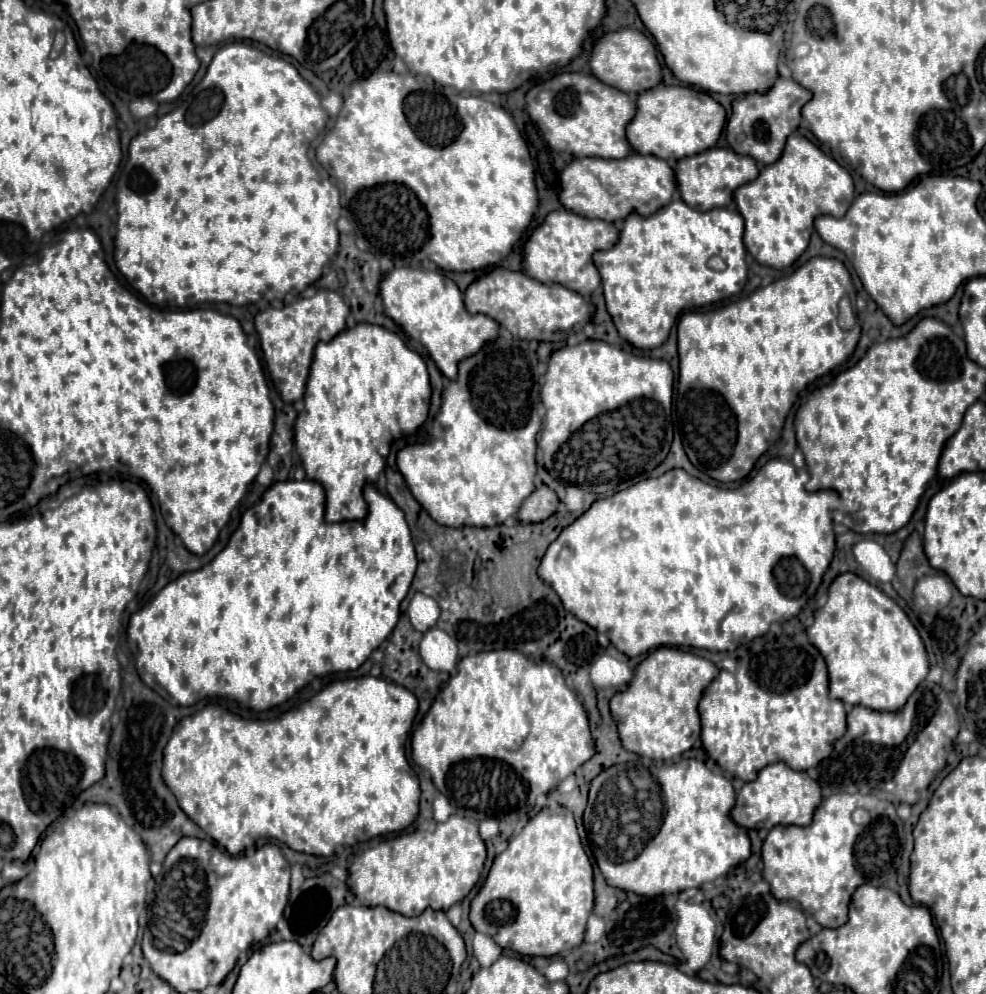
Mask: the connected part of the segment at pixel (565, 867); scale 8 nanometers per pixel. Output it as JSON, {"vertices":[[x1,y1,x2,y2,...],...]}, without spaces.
{"vertices":[[542,809,528,821,518,837,510,839,504,853,494,859,486,883,474,897,470,921,476,931,492,935,502,949,512,949,520,955,554,957,562,951,580,947,584,941,586,921,594,909,594,873,592,863,580,843,576,821,568,809]]}

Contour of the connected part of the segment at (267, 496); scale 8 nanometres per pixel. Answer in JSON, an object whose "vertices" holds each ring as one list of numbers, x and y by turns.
{"vertices":[[310,479,274,483,264,493,262,501,242,515,242,523,234,531,230,543,208,565,174,579,156,595,156,599,150,605,146,605,144,609,140,609,138,613,134,613,130,617,128,645,134,655,138,675,142,677,142,681,148,687,152,687,156,693,168,697,168,701,172,705,192,707,202,699,220,697,220,699,234,701,240,707,250,709,250,711,268,711,268,709,274,709,274,707,286,703,288,699,292,699,300,689,304,689,316,677,326,677,332,673,358,669,370,657,370,653,376,651,386,641,386,637,392,633,392,629,398,623,400,603,410,589,410,583,412,583,412,577,414,577,416,565,418,565,414,543,410,537,410,529,404,519,404,513,402,513,402,509,398,509,394,505,394,501,390,497,384,497,376,487,368,485,366,487,368,517,364,519,364,523,360,523,360,521,326,523,324,521,324,499,326,499,324,489,316,481,310,481]]}

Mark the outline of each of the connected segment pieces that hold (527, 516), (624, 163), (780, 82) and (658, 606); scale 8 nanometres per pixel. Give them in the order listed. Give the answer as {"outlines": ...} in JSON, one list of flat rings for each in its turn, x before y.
{"outlines":[[[540,485,520,507,518,511,518,517,522,523,540,523,540,521,546,521,550,515,556,513,560,505,560,499,558,495,548,489,546,485]],[[632,153,624,159,584,157,566,165,560,183,560,201,564,207,578,215,604,219,620,227,620,221,624,221,632,211,638,215,652,215,652,211,670,203,676,191,676,173,664,159,656,159,654,155]],[[776,79,774,87,760,95,760,93,752,93,746,95,744,99,734,103,734,113,728,119,726,125,726,139,730,143,730,147,740,153,740,155,748,155,752,159,758,161,758,165,772,165,776,163,776,159,780,159,786,139,800,127,800,119,802,119,802,107,804,103,808,103,808,99,812,99,812,93,808,89,804,89,802,85,798,85,794,79]],[[782,459,768,461,754,479,736,489,720,489,688,475,682,469,672,469,658,479,640,481,628,487,626,491,618,491,612,497,592,503,592,507,582,517,578,517,570,527,566,527,558,535,558,541,554,541,548,547,544,561,538,567,538,575,554,587,554,591,558,593,558,597,562,599,564,607,570,613,574,613,578,619,598,629,600,633,606,633,612,645,618,651,626,653,628,657,638,657,658,647,698,647,713,652,734,651,750,639,766,635,772,623,784,623,796,617,816,595,822,577,834,559,836,535,832,529,832,505,840,497,836,491,808,493,804,487,806,481,808,473,804,469,796,469,790,461]]]}

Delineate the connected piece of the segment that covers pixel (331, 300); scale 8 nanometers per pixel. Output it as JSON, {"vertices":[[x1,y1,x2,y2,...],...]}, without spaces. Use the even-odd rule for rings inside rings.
{"vertices":[[318,289,310,299,298,299,282,309,270,307,256,315,256,331,260,335,266,367,286,403,294,403,304,397,304,383,308,381,308,367,312,367,312,351,316,349,316,343,340,335,340,331,346,329,348,315,350,307,342,295,328,289]]}

